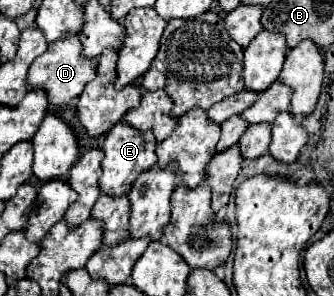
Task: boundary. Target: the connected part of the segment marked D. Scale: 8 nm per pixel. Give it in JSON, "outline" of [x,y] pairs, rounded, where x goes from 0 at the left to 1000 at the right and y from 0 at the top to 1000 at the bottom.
{"outline":[[[225,115],[213,128],[177,128],[177,142],[159,142],[147,169],[105,203],[81,257],[81,304],[135,297],[147,318],[153,365],[171,365],[231,331],[249,311],[249,291],[272,277],[284,257],[290,257],[290,196],[249,196],[249,155],[237,155],[237,115]]]}

